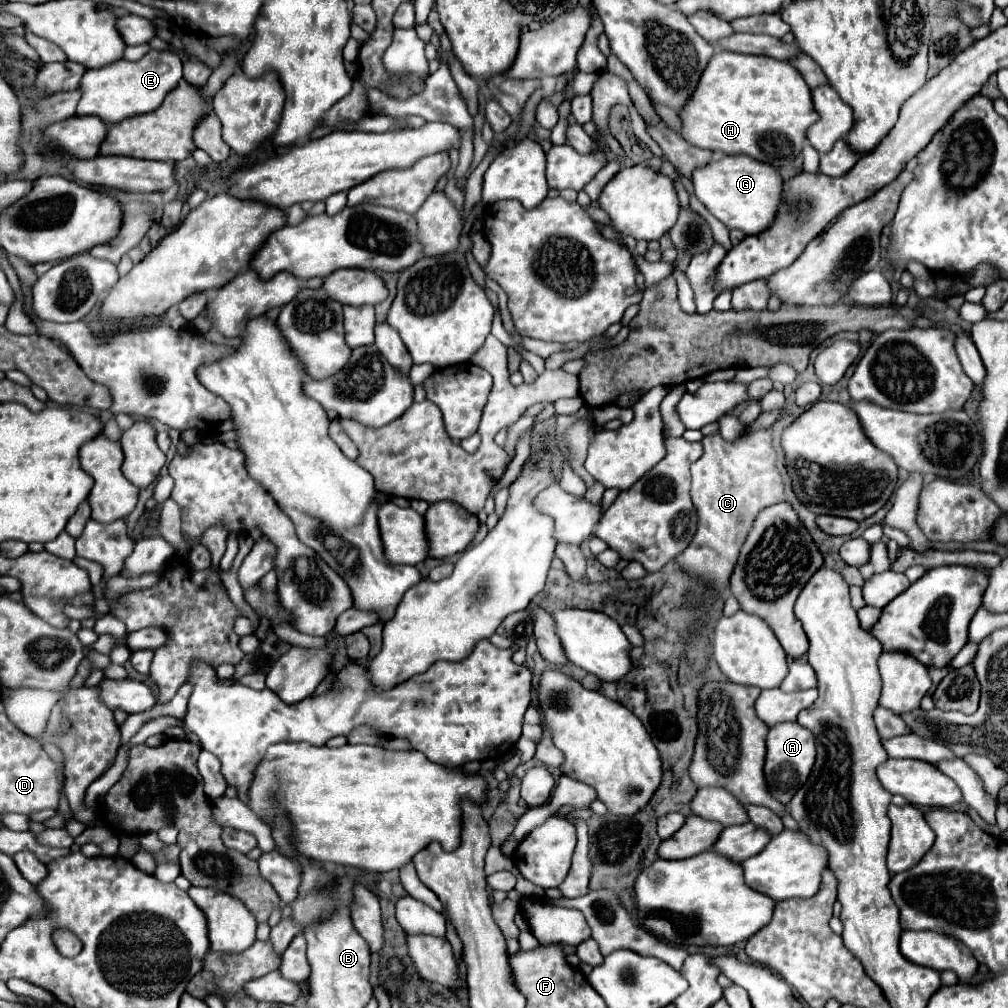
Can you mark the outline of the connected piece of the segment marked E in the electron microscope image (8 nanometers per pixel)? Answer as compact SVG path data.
M149 50L141 60L129 62L125 58L103 66L87 70L81 80L81 100L77 106L77 114L95 114L107 124L121 122L125 118L153 112L161 106L165 96L179 84L183 58L173 50Z

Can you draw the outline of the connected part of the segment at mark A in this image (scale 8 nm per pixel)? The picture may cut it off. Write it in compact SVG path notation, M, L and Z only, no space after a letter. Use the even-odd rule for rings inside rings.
M785 722L785 724L777 724L769 728L763 772L767 780L767 790L771 792L773 798L787 804L793 798L793 794L805 784L813 768L813 762L815 762L815 740L807 728L803 728L797 722Z

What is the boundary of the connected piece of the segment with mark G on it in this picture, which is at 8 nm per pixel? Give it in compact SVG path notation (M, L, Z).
M745 154L721 156L711 160L707 166L693 170L691 182L695 188L695 196L717 220L721 220L729 230L737 228L745 234L759 234L761 230L765 230L769 222L773 222L781 204L783 178L779 170L771 168L765 162L747 158Z

